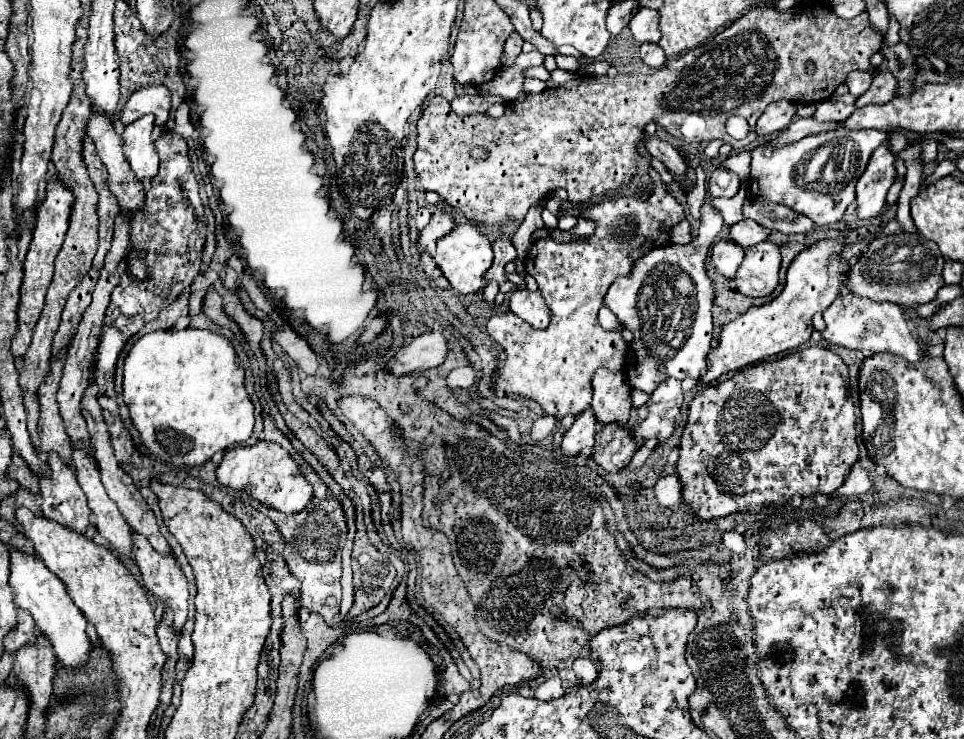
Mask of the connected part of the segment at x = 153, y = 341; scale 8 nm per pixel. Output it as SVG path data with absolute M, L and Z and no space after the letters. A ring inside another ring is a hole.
M192 327L182 329L182 331L164 329L164 331L150 331L142 339L138 339L136 345L130 349L130 353L126 357L126 363L124 363L124 403L130 409L132 423L140 431L140 437L142 437L144 445L148 447L148 451L156 459L172 463L176 467L180 467L180 465L190 465L190 467L192 465L202 465L202 463L210 461L214 453L224 451L228 447L234 447L234 445L246 441L252 435L252 429L254 429L254 405L252 405L252 401L250 401L250 397L246 393L246 387L244 387L244 369L238 365L238 355L236 355L236 351L232 347L232 341L226 339L224 335L208 331L208 329L192 329Z

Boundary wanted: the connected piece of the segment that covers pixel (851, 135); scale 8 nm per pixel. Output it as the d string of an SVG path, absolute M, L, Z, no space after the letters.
M836 129L830 133L818 133L804 137L796 143L782 147L762 145L752 151L752 173L748 189L756 201L772 201L786 205L824 227L842 219L848 205L856 199L854 185L864 173L872 151L888 137L888 133L876 129Z

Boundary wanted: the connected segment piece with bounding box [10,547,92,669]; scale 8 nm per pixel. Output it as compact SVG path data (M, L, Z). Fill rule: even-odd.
M10 547L10 587L14 591L16 605L30 611L38 631L50 639L56 651L56 659L66 669L82 667L88 661L92 643L86 633L86 619L74 605L74 601L68 597L64 583L44 565L44 561L38 555Z

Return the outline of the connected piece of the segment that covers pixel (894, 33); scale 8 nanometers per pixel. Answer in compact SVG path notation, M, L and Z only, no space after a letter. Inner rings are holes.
M889 15L889 21L890 22L889 22L885 39L886 39L887 45L894 46L900 41L899 39L900 25L896 21L896 19L891 15Z

